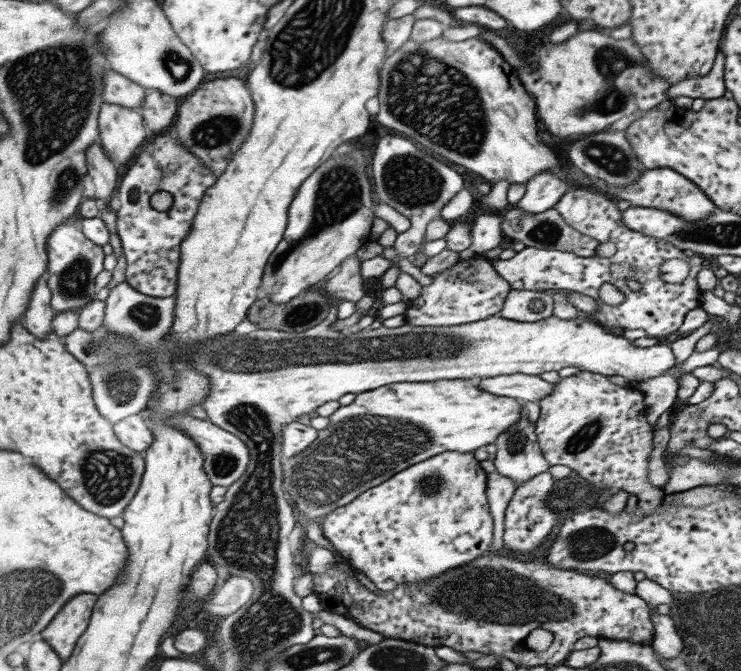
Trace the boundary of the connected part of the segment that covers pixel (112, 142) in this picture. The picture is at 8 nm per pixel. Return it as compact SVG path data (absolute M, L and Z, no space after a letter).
M103 102L97 116L98 142L106 156L119 164L119 169L127 166L146 141L138 109L125 108L117 104Z

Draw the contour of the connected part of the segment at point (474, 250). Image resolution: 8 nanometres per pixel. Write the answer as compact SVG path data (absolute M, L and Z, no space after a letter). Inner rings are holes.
M483 212L477 216L471 225L470 244L465 251L459 252L458 257L469 259L483 256L483 252L493 250L501 242L501 212Z

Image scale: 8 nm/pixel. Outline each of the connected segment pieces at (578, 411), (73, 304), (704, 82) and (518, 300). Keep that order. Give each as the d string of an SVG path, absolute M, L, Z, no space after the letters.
M578 370L575 376L559 379L553 386L553 392L537 402L540 415L533 428L538 446L549 466L563 464L595 488L609 488L613 491L624 489L629 495L637 497L636 506L643 514L650 514L664 492L652 486L648 479L647 461L653 446L652 429L645 420L643 394L638 388L623 388L609 383L608 378Z
M76 215L67 222L59 224L51 234L47 236L46 256L47 269L45 283L49 287L51 296L49 305L55 314L70 311L81 311L89 302L96 300L94 280L97 274L103 270L104 255L102 248L92 244L85 234L81 232L80 217Z
M721 50L716 52L715 60L709 72L702 77L689 77L681 79L667 88L665 98L674 96L686 96L691 99L703 98L711 100L723 96L725 86L723 82L723 54Z
M510 289L499 316L517 322L537 322L552 316L553 306L552 296L541 291Z

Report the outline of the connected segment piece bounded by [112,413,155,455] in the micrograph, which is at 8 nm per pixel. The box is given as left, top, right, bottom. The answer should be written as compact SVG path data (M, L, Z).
M137 413L119 420L119 422L112 425L112 429L122 445L143 455L143 451L155 439L146 423L141 419L141 415Z

